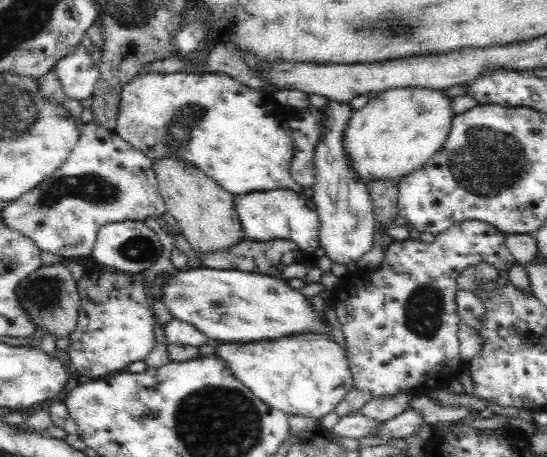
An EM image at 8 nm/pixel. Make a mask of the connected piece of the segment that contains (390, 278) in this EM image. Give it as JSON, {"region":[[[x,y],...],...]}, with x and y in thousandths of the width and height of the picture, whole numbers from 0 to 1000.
{"region":[[[885,484],[834,486],[819,503],[793,516],[793,530],[771,530],[770,523],[720,527],[704,547],[704,562],[682,597],[654,595],[654,630],[647,608],[623,608],[611,639],[612,687],[625,709],[631,731],[633,772],[645,821],[645,842],[654,867],[636,867],[609,899],[618,912],[647,908],[667,888],[667,882],[689,869],[722,867],[724,862],[771,858],[771,849],[812,849],[815,827],[830,814],[837,818],[848,805],[841,779],[839,709],[834,643],[839,637],[834,611],[859,582],[879,573],[905,586],[912,604],[925,604],[929,591],[943,578],[932,547],[923,536],[923,516],[905,495]]]}

